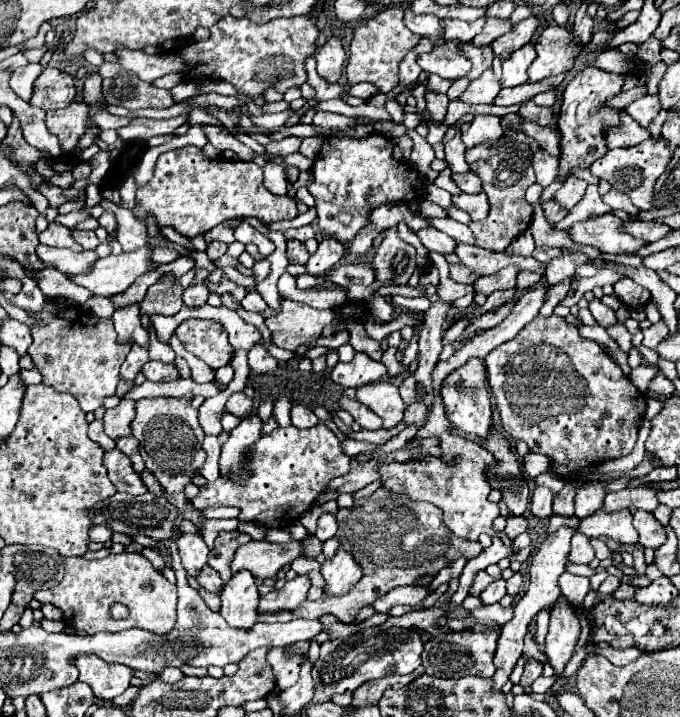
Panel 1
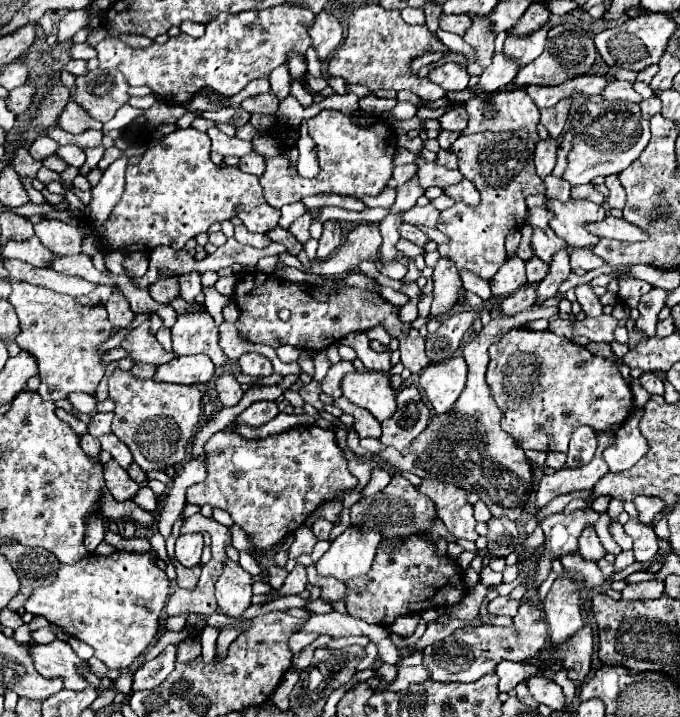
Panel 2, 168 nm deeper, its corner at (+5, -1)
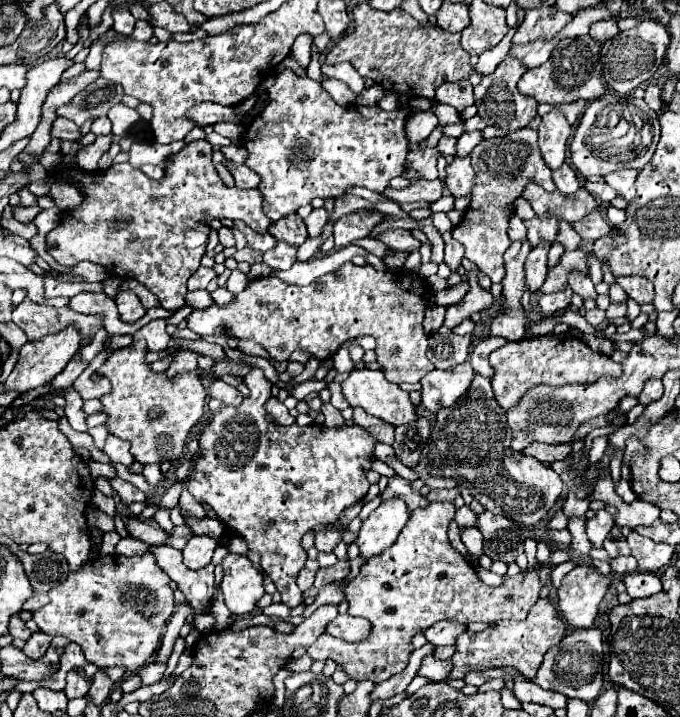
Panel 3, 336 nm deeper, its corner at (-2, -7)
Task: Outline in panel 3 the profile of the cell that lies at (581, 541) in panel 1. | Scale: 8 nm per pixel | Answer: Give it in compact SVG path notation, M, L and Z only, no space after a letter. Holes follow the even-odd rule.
M598 510L596 516L586 522L588 540L590 540L596 548L602 548L602 546L604 546L604 538L608 536L608 532L610 532L612 526L614 526L614 518L612 518L606 510Z

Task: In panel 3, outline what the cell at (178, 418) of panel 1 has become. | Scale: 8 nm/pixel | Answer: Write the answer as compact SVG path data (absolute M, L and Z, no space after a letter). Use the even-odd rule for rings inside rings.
M132 342L114 352L98 370L112 382L110 394L100 398L102 412L108 414L106 426L110 432L132 444L132 454L140 464L174 464L184 458L186 438L204 414L206 390L196 372L162 378L166 374L152 372L144 362L144 354L144 342Z

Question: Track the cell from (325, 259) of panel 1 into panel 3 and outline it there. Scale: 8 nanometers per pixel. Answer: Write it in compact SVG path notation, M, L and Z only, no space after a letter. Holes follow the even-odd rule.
M348 214L348 216L342 216L334 224L334 248L338 250L338 248L352 244L358 238L366 238L368 232L382 220L384 220L382 214L370 214L370 216Z

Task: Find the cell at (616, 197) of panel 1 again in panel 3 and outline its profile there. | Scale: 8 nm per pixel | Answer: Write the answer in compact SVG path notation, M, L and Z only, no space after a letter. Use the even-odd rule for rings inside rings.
M620 170L620 172L612 172L608 174L604 180L618 192L618 196L626 198L628 202L634 198L636 188L634 188L634 180L636 180L636 170Z

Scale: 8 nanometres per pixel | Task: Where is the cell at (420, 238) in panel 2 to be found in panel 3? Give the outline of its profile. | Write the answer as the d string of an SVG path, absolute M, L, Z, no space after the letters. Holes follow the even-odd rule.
M386 230L384 234L378 236L378 240L382 240L386 246L400 252L414 252L420 250L422 246L422 242L416 240L410 230Z

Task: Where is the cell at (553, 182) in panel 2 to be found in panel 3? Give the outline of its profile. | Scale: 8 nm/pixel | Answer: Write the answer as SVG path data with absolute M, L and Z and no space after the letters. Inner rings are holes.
M564 162L564 166L560 166L558 170L554 170L552 178L554 178L556 188L558 188L562 194L576 194L576 190L580 190L580 180L578 180L576 172L574 172L566 162Z

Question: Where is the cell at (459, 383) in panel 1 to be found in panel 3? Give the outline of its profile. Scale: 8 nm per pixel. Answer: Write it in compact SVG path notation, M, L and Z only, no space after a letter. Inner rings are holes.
M464 362L450 370L432 370L420 380L422 404L432 414L452 406L468 390L472 378L474 378L474 370L470 362Z

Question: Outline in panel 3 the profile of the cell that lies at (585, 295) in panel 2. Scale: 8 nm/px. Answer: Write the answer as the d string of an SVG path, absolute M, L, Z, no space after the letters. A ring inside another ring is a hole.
M572 274L570 278L570 288L580 294L584 300L596 300L598 298L598 292L594 290L594 284L588 276L584 274Z

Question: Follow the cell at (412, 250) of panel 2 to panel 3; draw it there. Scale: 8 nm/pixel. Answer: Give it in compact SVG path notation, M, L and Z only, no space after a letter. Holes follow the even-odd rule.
M368 237L359 239L353 242L358 246L362 246L364 249L368 250L369 253L376 255L379 258L387 254L392 254L394 252L393 249L386 247L381 241L377 239L370 239Z

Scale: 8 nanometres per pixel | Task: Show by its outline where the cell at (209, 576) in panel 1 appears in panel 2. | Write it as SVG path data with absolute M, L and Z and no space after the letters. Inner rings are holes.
M171 560L171 564L175 566L175 570L177 570L177 586L179 588L187 588L187 590L193 590L195 586L197 586L197 580L199 580L199 576L201 576L201 566L197 564L197 568L185 568L185 566L181 566L177 560Z

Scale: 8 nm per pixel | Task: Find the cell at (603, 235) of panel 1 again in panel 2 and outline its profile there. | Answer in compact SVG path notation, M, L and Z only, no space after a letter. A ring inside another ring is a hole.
M569 198L565 204L559 200L545 200L543 204L549 212L553 212L553 218L549 220L549 226L555 230L559 238L563 238L571 248L593 248L597 244L597 236L589 234L585 230L587 222L597 222L601 216L605 216L605 208L601 204Z

